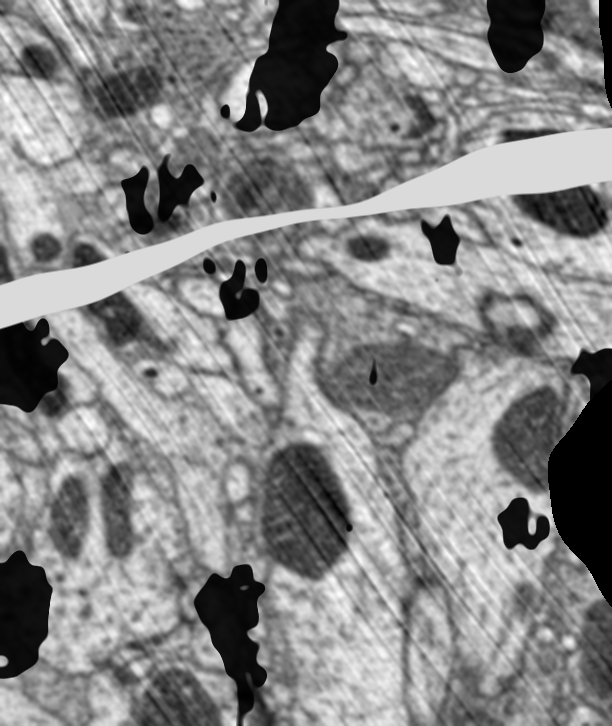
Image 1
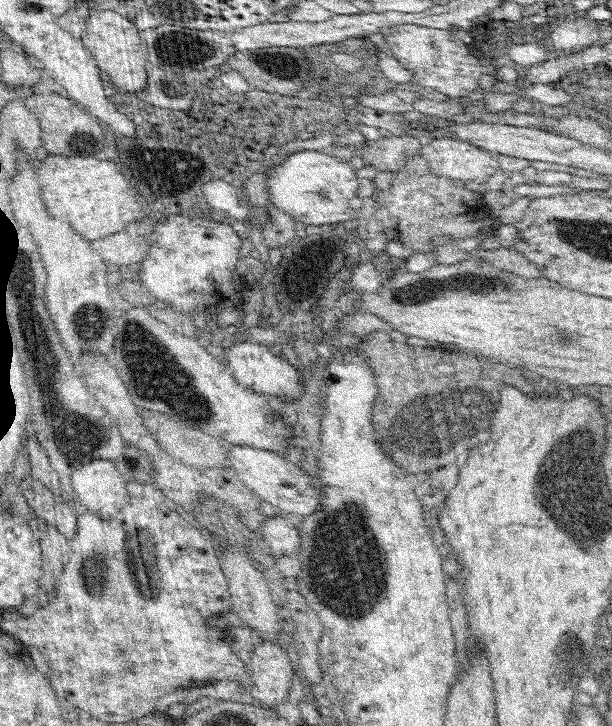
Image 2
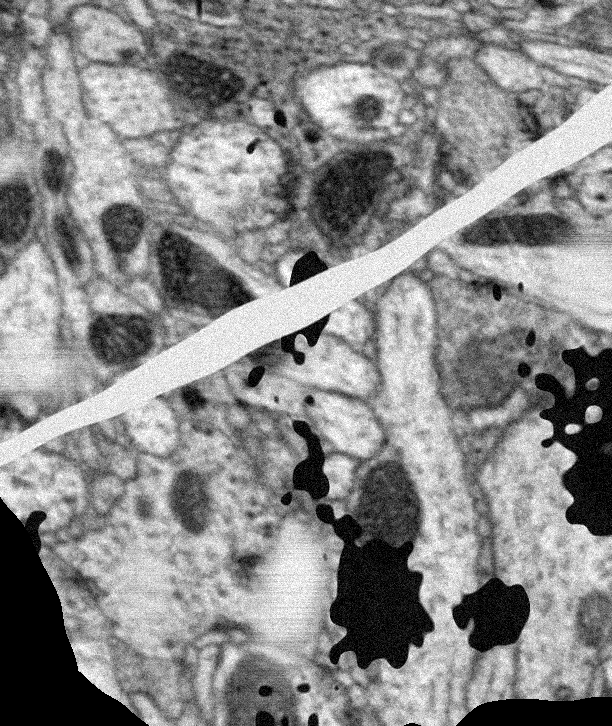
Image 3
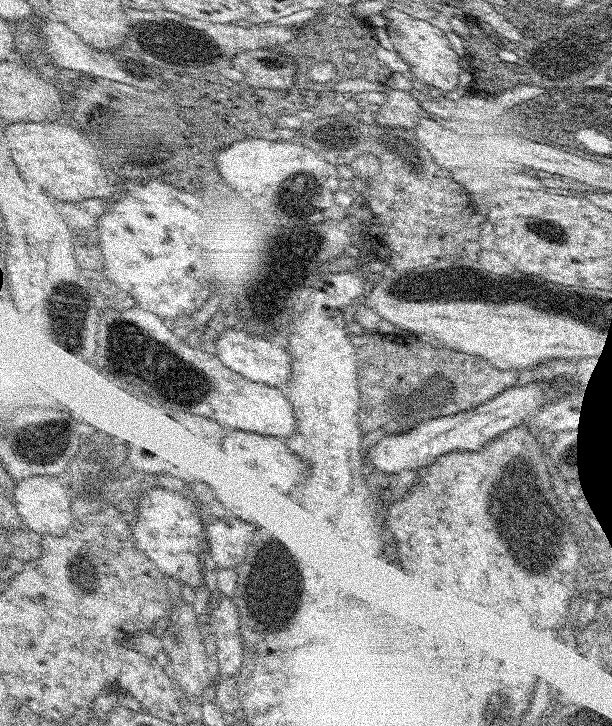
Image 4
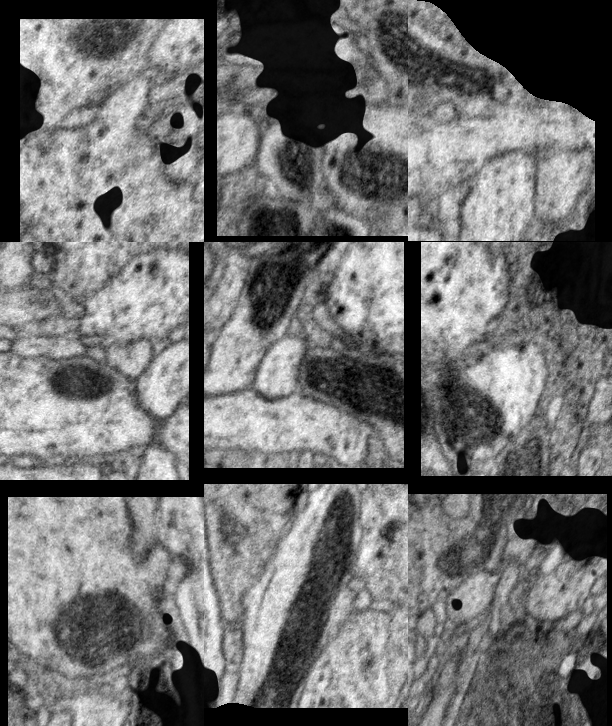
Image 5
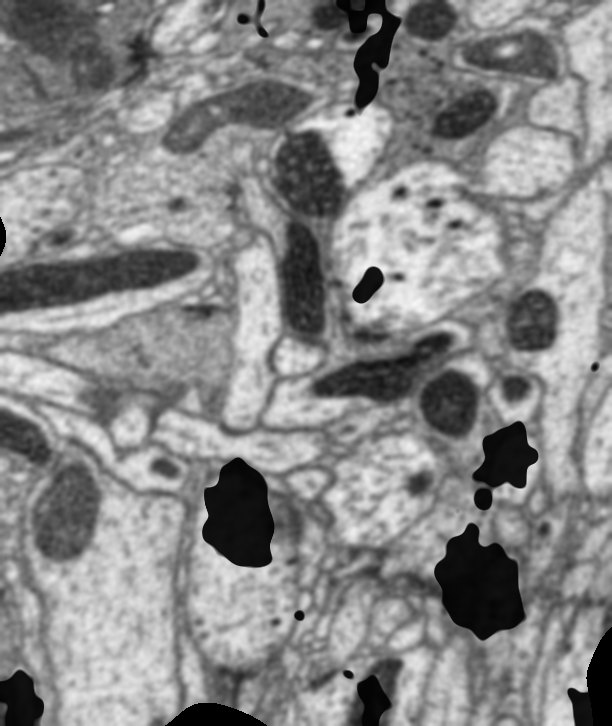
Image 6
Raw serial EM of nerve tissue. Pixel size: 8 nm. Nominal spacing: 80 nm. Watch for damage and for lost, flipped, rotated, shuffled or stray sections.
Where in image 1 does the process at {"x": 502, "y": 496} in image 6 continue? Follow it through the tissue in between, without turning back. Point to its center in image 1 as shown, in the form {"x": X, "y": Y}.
{"x": 81, "y": 426}

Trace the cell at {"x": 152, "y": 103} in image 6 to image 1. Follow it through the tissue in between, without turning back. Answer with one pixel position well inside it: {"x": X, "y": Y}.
{"x": 407, "y": 63}

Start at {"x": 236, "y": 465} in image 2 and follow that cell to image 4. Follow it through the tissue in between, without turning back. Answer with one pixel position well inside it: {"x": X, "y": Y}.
{"x": 264, "y": 462}

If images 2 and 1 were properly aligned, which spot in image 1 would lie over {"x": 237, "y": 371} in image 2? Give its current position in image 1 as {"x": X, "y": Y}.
{"x": 203, "y": 306}

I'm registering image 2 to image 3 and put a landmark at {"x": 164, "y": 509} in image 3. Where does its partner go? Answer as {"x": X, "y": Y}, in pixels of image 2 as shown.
{"x": 114, "y": 573}

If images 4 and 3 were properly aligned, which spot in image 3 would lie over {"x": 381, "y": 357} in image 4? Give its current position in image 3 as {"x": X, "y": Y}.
{"x": 465, "y": 306}

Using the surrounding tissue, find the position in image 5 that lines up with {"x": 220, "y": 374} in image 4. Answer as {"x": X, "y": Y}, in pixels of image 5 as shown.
{"x": 274, "y": 323}

